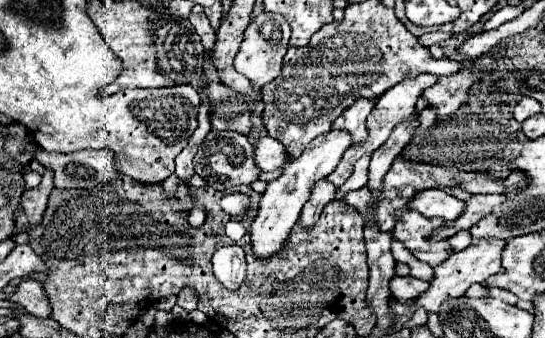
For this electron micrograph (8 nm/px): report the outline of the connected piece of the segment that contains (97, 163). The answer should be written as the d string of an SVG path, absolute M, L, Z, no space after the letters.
M44 149L34 151L34 159L46 169L54 171L54 187L60 189L90 189L118 177L114 171L114 155L102 149L82 149L74 153L48 153Z

